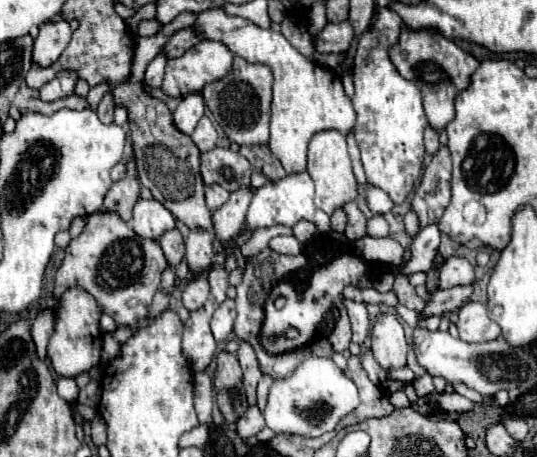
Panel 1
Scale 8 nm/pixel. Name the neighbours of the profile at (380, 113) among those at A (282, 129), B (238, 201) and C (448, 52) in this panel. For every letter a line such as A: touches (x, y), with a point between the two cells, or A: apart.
A: touches (354, 111)
B: apart
C: touches (406, 78)

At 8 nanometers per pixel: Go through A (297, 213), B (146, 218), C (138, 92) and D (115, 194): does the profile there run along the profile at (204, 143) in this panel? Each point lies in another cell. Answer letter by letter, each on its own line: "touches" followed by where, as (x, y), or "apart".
A: apart
B: apart
C: touches (195, 144)
D: apart

